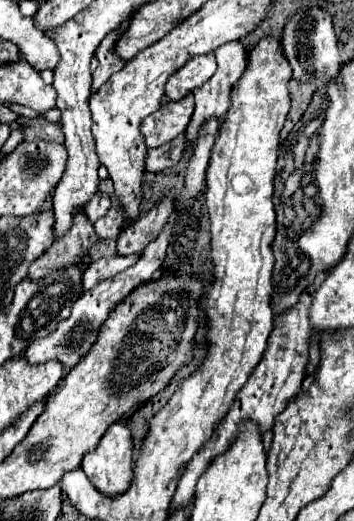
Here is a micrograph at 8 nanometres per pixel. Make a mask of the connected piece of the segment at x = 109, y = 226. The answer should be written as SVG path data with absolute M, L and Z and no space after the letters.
M110 207L108 213L94 223L94 229L96 229L98 237L102 237L102 239L116 239L122 225L124 225L124 217L122 217L120 209Z

